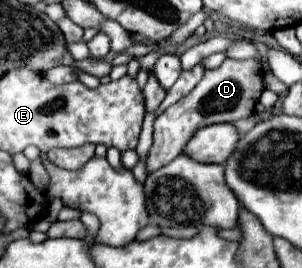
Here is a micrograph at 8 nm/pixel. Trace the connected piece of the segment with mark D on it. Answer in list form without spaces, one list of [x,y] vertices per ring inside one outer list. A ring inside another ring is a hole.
[[[226,58],[218,68],[204,70],[202,80],[194,86],[194,90],[180,98],[176,104],[168,106],[154,122],[154,144],[146,160],[148,172],[162,168],[172,162],[194,136],[196,130],[218,124],[218,122],[236,122],[240,118],[248,118],[254,114],[254,106],[260,100],[264,90],[264,72],[258,58],[248,60],[232,60]]]

